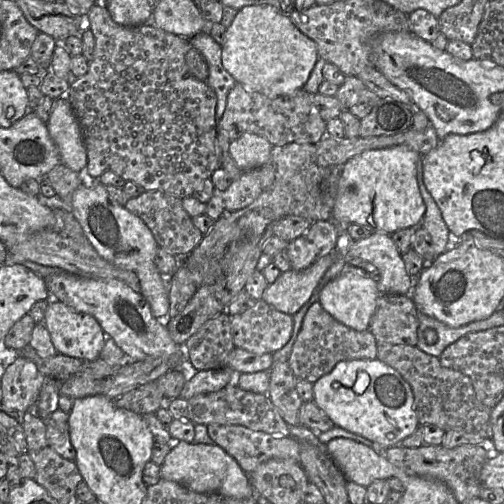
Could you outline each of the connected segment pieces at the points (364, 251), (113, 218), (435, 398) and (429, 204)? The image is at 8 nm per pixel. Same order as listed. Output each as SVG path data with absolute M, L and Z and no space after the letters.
M373 232L369 237L353 241L346 251L346 259L361 259L378 269L377 287L380 294L410 295L414 277L409 275L391 235Z
M98 181L92 187L78 187L70 198L70 206L97 253L116 267L136 273L140 282L140 294L149 303L152 315L155 318L166 315L169 310L168 277L155 265L158 245L143 220L124 206L111 201L105 186Z
M377 343L377 359L394 368L411 386L420 425L433 424L445 431L462 430L470 433L490 426L492 408L478 400L470 378L459 371L442 366L438 357L423 352L417 346Z
M421 156L417 162L417 182L426 205L425 215L420 226L424 227L431 237L436 259L445 251L454 249L455 247L449 245L450 231L442 217L439 207L424 184L423 161L424 156Z

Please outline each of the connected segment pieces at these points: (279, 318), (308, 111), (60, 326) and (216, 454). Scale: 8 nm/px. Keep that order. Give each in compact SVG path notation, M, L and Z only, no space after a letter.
M263 299L230 319L235 347L262 355L281 349L293 331L293 317L282 313Z
M236 83L228 93L225 111L217 122L217 131L224 131L230 141L249 132L266 138L273 146L292 142L316 144L326 135L326 121L313 104L312 95L300 89L290 95L269 98L258 92L247 91Z
M49 295L47 300L49 303L40 323L48 329L56 351L84 361L97 359L106 339L106 334L98 321L88 313L76 311L53 295Z
M185 441L170 450L160 465L161 478L176 482L197 493L217 493L234 499L248 499L254 495L248 474L237 461L216 444L194 444Z

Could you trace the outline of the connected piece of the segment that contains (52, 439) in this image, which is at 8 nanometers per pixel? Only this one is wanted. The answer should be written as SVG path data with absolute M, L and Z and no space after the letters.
M61 409L55 410L45 421L46 436L52 448L63 458L74 461L76 450L70 441L69 413Z

